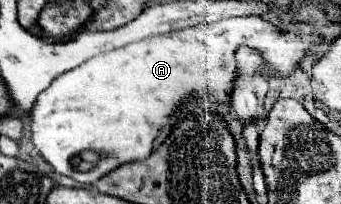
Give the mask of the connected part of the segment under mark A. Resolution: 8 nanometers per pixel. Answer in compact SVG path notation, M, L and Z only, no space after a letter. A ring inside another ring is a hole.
M231 17L217 23L203 23L197 27L147 37L121 49L113 49L111 53L101 53L77 69L63 73L37 97L33 109L29 111L31 143L37 153L55 169L55 173L67 175L81 185L93 185L115 167L151 155L157 131L167 123L169 115L189 93L199 93L209 103L227 101L233 89L235 49L239 45L259 49L269 69L289 73L305 55L307 45L313 41L321 41L321 35L309 27L279 29L259 17Z

